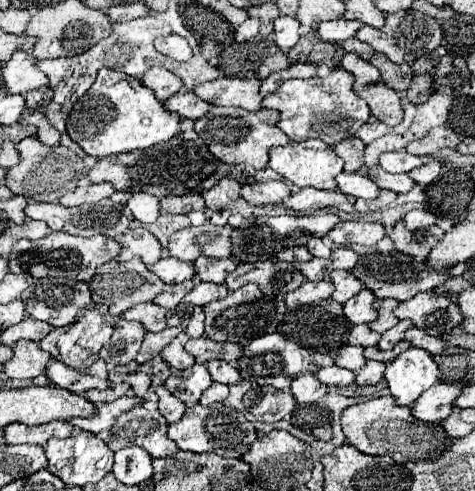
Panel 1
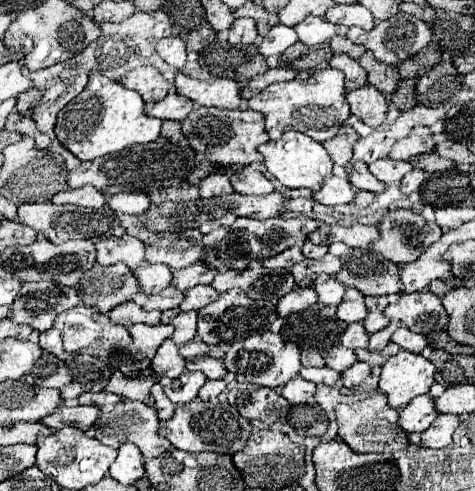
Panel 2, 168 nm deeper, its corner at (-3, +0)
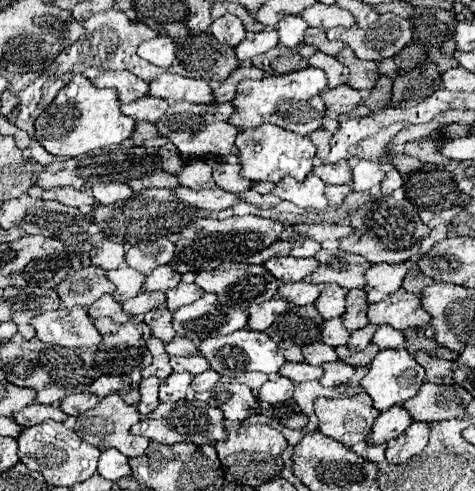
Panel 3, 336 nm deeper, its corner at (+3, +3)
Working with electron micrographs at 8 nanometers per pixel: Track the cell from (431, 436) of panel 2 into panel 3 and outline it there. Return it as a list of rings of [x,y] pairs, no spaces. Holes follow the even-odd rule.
[[[413,422],[413,424],[397,438],[397,442],[385,450],[387,462],[389,462],[389,464],[403,464],[403,462],[407,462],[411,456],[419,454],[419,452],[427,446],[429,428],[431,428],[431,424]]]

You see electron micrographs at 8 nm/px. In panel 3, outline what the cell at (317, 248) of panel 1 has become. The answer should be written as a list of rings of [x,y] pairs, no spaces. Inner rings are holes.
[[[295,240],[291,256],[295,256],[295,258],[313,258],[317,250],[321,250],[321,246],[315,240]]]

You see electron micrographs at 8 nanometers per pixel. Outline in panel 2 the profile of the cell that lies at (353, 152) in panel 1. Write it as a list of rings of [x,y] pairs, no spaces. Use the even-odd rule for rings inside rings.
[[[343,127],[343,131],[339,131],[339,135],[331,141],[325,141],[323,147],[327,149],[327,153],[331,155],[333,163],[341,165],[341,167],[347,167],[351,163],[351,157],[353,157],[353,145],[357,143],[359,135],[353,127]]]

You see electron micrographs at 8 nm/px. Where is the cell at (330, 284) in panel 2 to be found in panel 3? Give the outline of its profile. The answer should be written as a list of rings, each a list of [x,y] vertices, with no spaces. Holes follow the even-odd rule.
[[[297,282],[297,284],[283,284],[277,290],[277,296],[281,296],[287,302],[293,302],[295,306],[307,306],[317,300],[319,288],[309,282]]]

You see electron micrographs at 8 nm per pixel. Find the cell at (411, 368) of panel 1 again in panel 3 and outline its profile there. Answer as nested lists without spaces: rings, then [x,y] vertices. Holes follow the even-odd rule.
[[[379,350],[379,354],[369,364],[369,372],[363,376],[361,386],[373,400],[373,408],[379,412],[385,412],[393,404],[403,404],[405,400],[413,398],[419,390],[419,386],[425,380],[425,370],[413,360],[413,356],[407,350]]]

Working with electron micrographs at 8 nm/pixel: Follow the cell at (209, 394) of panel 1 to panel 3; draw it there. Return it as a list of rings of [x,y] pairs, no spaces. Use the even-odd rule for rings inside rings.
[[[209,368],[209,370],[205,370],[205,372],[197,374],[197,376],[193,376],[191,388],[193,388],[195,392],[203,392],[203,390],[211,390],[217,382],[219,382],[219,374]]]

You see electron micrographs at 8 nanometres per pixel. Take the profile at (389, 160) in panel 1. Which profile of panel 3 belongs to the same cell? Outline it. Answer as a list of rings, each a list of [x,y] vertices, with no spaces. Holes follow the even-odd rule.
[[[361,160],[353,172],[351,172],[351,190],[359,192],[359,190],[369,190],[373,186],[379,184],[379,180],[383,180],[385,176],[385,168],[381,162],[371,162],[371,160]]]

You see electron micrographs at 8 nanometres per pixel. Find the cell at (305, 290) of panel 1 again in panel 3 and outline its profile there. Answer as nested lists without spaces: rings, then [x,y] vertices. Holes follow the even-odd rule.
[[[271,298],[269,302],[247,308],[247,328],[255,332],[265,332],[275,322],[275,318],[287,310],[287,306],[287,300]]]

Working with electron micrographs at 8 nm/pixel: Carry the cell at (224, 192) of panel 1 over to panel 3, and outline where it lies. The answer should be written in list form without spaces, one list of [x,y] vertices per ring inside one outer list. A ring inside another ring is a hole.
[[[195,158],[195,160],[187,162],[183,166],[183,170],[177,174],[177,178],[179,178],[181,186],[193,188],[193,190],[213,188],[215,186],[215,182],[211,178],[211,166],[201,158]]]

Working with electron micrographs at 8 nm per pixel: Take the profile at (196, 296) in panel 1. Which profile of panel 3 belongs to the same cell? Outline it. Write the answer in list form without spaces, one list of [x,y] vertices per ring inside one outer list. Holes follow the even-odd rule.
[[[181,282],[179,286],[175,286],[175,288],[171,288],[171,290],[167,290],[165,292],[165,296],[167,296],[167,308],[171,310],[171,312],[175,312],[177,308],[181,308],[181,306],[185,306],[185,304],[193,304],[197,298],[201,298],[201,288],[197,288],[197,284],[185,284],[185,282]]]

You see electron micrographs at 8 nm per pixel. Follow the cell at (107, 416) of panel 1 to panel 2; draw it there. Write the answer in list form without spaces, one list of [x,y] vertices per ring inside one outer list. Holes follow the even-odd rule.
[[[63,403],[63,407],[59,407],[59,411],[55,411],[55,415],[41,419],[41,423],[45,423],[47,427],[51,427],[55,431],[63,429],[63,427],[77,427],[83,431],[91,431],[91,429],[95,429],[95,423],[99,417],[101,417],[99,407]]]

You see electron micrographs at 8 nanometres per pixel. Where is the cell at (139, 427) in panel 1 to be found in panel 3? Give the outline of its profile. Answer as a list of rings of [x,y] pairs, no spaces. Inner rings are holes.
[[[111,394],[111,396],[105,396],[99,400],[99,404],[83,414],[77,416],[77,424],[75,424],[75,432],[81,440],[97,446],[99,450],[107,450],[107,448],[117,448],[121,454],[125,454],[127,458],[135,458],[135,456],[141,456],[149,444],[147,438],[143,436],[133,436],[129,432],[129,428],[133,424],[139,422],[139,412],[135,406],[129,406],[125,404],[117,394]]]

